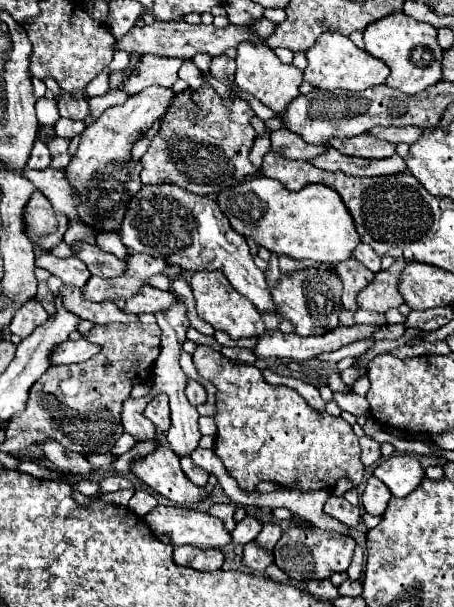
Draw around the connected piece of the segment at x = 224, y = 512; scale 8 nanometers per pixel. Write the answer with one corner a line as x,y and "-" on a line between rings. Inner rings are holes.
229,502
229,504
213,504
211,510
209,510
209,514
217,516
219,520
223,520
223,524
227,526
227,530
233,530
237,526
237,522
235,522
235,510
237,510
237,506
233,502

